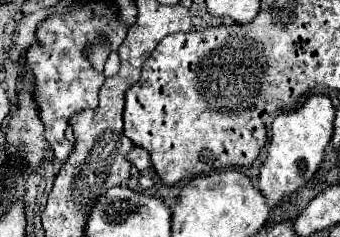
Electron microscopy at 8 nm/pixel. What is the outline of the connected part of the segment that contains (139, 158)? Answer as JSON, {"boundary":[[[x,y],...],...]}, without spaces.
{"boundary":[[[135,147],[135,149],[129,153],[129,161],[131,161],[139,171],[147,171],[147,169],[153,167],[149,151],[145,151],[143,147]]]}

